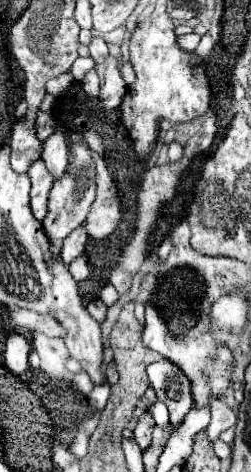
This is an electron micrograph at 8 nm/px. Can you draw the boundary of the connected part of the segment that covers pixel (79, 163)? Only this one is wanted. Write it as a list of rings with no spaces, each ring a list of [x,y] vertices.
[[[72,131],[70,133],[72,141],[74,141],[74,147],[70,149],[70,165],[68,165],[68,171],[66,175],[60,179],[60,181],[54,181],[54,187],[50,191],[50,203],[48,203],[48,215],[44,217],[44,229],[50,237],[50,245],[52,245],[52,253],[60,253],[62,249],[62,241],[64,237],[80,227],[88,215],[88,209],[94,201],[94,193],[96,193],[96,183],[94,183],[94,175],[96,175],[96,169],[94,169],[94,161],[90,157],[90,151],[88,151],[88,145],[84,143],[84,135],[78,133],[78,131]]]

